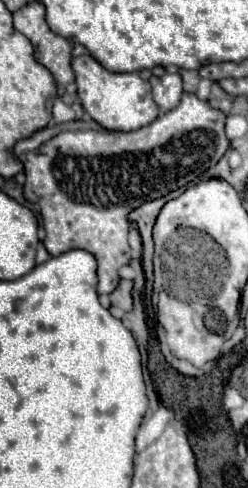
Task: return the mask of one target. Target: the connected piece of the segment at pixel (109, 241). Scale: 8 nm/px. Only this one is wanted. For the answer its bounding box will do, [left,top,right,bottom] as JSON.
[21,93,227,293]

